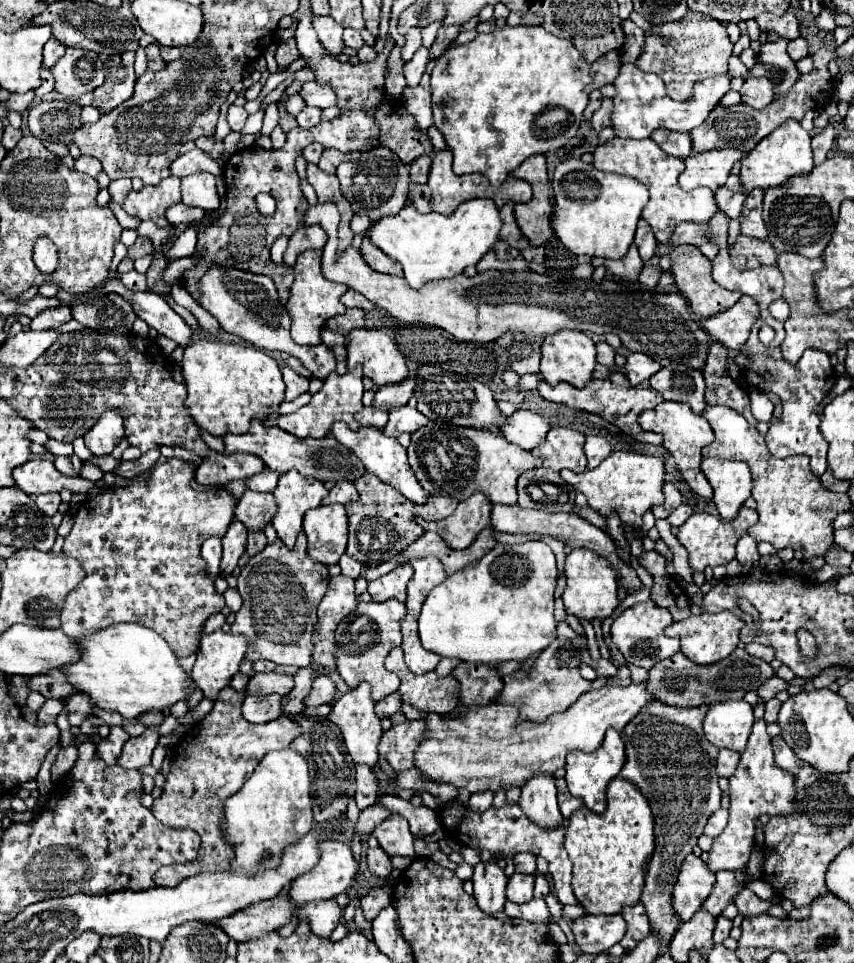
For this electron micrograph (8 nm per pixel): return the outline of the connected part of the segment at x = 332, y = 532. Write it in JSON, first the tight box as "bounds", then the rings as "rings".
{"bounds":[303,506,347,564],"rings":[[[317,506],[305,514],[303,530],[309,538],[307,552],[315,562],[337,564],[347,546],[347,514],[345,506]]]}

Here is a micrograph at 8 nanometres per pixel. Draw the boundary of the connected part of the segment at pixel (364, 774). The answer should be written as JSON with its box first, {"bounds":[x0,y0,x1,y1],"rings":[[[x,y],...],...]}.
{"bounds":[355,766,379,810],"rings":[[[357,766],[355,770],[355,800],[359,810],[369,808],[375,804],[377,800],[377,792],[379,792],[379,784],[377,784],[377,776],[369,766]]]}

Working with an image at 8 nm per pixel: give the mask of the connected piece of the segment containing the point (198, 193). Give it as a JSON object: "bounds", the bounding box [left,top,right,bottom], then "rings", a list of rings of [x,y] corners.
{"bounds":[181,172,219,212],"rings":[[[197,172],[181,180],[181,198],[187,206],[199,206],[207,212],[219,208],[219,194],[215,176],[209,172]]]}

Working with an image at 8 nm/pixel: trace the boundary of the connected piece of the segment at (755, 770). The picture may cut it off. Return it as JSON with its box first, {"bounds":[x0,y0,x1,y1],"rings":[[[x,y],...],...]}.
{"bounds":[707,720,793,872],"rings":[[[757,720],[753,724],[749,742],[745,752],[741,754],[739,766],[735,768],[735,774],[729,778],[729,796],[731,796],[731,806],[729,806],[729,824],[727,828],[713,840],[713,848],[709,852],[707,868],[711,872],[719,870],[743,870],[749,864],[749,856],[753,850],[753,840],[755,840],[755,822],[761,814],[787,814],[793,812],[793,776],[789,772],[783,772],[781,768],[775,766],[773,760],[773,750],[771,750],[771,736],[765,730],[765,720]]]}

